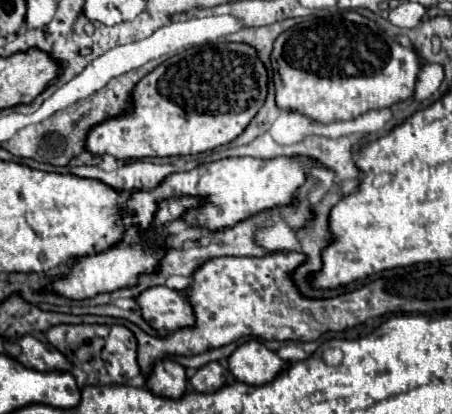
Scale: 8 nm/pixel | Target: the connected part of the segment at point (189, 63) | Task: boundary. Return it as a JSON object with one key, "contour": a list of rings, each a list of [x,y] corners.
{"contour":[[[214,43],[182,51],[152,73],[148,73],[134,89],[134,109],[120,117],[96,125],[88,135],[86,149],[90,153],[108,153],[116,159],[142,159],[142,157],[189,156],[216,149],[234,141],[248,123],[256,117],[268,95],[268,69],[264,67],[258,51],[246,43]]]}

